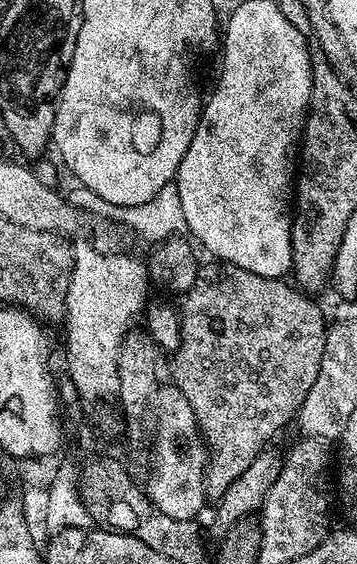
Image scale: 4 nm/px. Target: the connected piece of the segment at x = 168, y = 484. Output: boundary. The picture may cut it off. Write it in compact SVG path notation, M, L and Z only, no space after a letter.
M174 386L158 389L157 404L158 435L160 437L175 436L176 445L163 444L160 446L159 465L152 470L151 485L146 485L145 491L161 510L161 514L169 514L169 518L178 520L194 521L195 515L203 508L203 500L205 501L203 486L205 448L200 443L201 436L197 431L193 408L189 406L189 398L185 398L183 391Z

